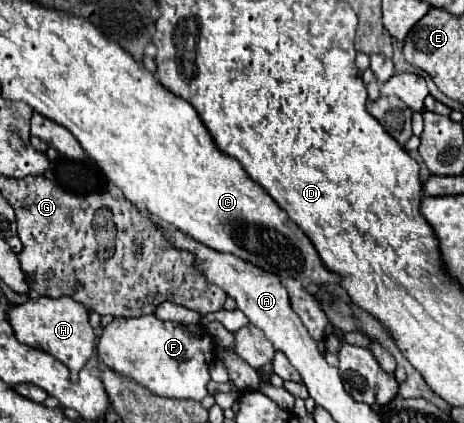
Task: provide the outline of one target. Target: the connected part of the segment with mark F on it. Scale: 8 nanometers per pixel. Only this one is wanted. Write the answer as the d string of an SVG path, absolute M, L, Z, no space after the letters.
M155 314L139 318L115 318L101 334L97 352L115 372L137 380L157 396L193 398L207 396L209 366L215 360L215 344L201 324L163 322Z

